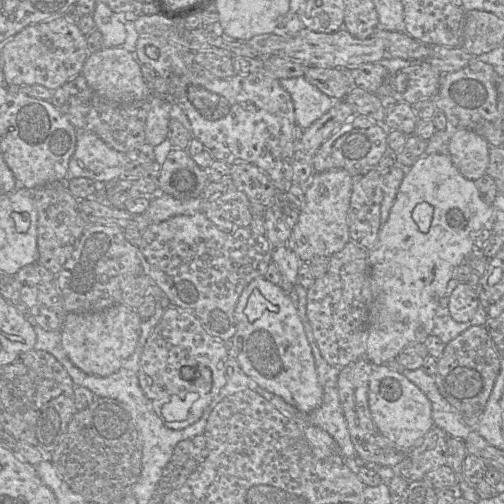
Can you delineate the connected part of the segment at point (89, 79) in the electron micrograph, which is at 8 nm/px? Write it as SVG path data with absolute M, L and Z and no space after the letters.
M123 47L102 48L88 55L82 75L92 90L113 102L136 104L147 101L151 96L151 87L142 75L141 64Z

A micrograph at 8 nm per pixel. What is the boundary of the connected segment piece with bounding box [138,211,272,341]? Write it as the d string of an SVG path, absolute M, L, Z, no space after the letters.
M201 211L150 224L141 232L138 249L148 265L153 284L164 292L171 306L191 312L211 336L222 341L231 340L236 333L235 308L242 291L252 280L263 277L272 262L270 243L265 235L255 234L250 227L224 231Z

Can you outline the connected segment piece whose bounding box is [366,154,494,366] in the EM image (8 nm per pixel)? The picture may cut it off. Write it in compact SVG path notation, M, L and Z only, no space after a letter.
M423 155L411 166L399 187L388 220L380 228L377 242L369 250L371 298L366 360L373 366L385 365L404 348L423 343L432 334L434 317L454 270L472 251L477 234L487 226L493 213L494 206L481 199L475 181L465 178L449 155Z

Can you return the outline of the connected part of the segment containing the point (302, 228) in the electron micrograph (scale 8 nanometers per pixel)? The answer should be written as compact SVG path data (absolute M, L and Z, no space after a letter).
M344 169L314 173L305 186L305 196L298 221L293 228L294 250L303 262L318 256L330 258L351 240L348 211L352 195L352 176Z

